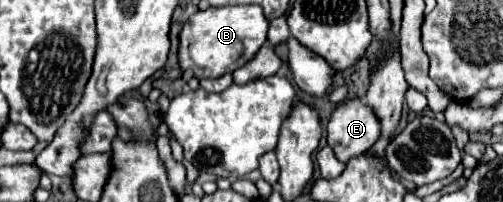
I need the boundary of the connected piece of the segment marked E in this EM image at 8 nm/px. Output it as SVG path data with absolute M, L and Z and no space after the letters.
M360 98L340 104L328 122L328 146L340 162L362 156L378 140L378 118Z

